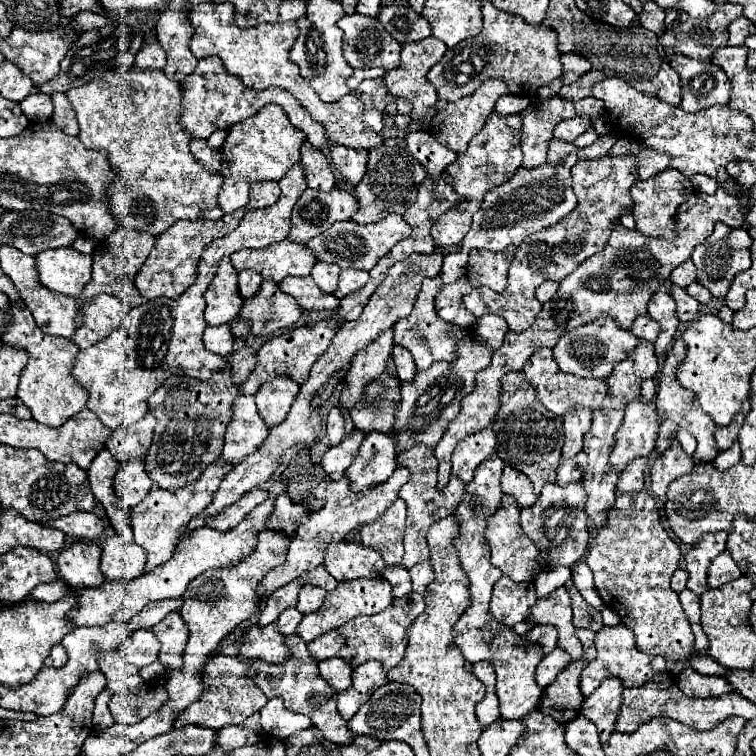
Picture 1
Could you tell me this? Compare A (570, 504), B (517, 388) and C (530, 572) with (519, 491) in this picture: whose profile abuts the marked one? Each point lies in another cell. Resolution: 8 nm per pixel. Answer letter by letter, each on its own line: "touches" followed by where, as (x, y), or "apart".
A: touches (531, 504)
B: touches (525, 474)
C: touches (515, 499)

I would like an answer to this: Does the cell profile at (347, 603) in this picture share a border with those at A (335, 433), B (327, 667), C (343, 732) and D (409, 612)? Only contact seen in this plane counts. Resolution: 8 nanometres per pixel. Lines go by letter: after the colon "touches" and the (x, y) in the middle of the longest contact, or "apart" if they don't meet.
A: apart
B: apart
C: touches (301, 638)
D: touches (367, 615)

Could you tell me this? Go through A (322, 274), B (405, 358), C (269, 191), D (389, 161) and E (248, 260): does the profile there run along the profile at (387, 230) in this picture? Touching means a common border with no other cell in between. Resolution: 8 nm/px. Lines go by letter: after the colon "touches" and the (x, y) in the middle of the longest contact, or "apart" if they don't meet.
A: touches (330, 263)
B: apart
C: apart
D: touches (378, 220)
E: touches (311, 252)

